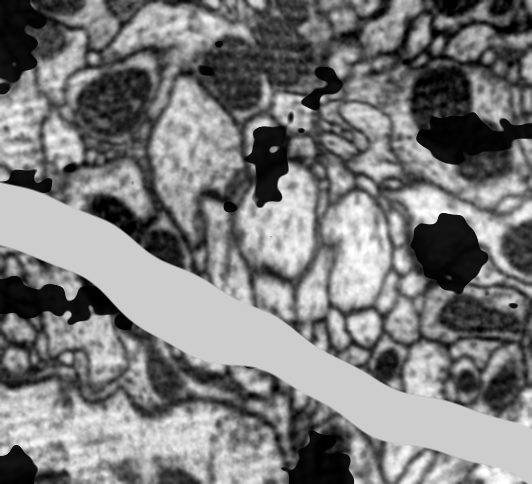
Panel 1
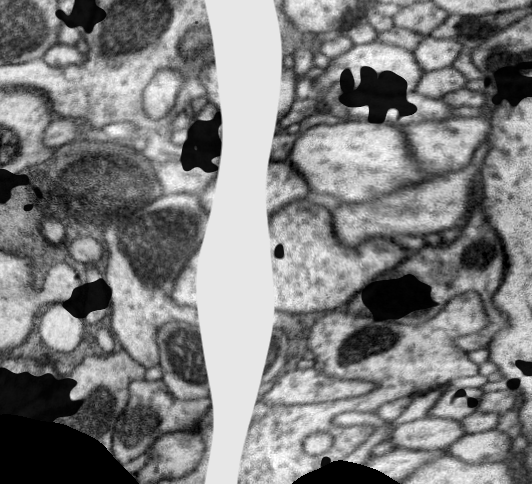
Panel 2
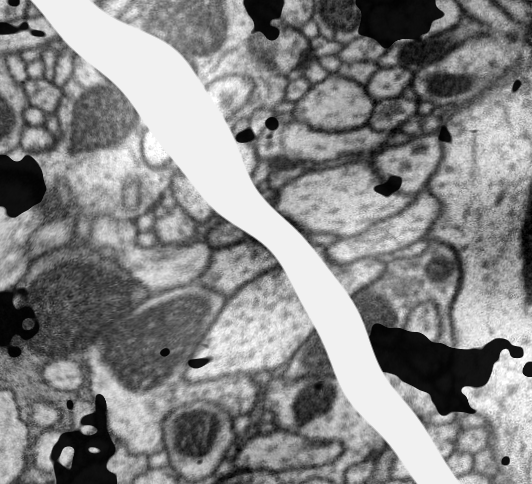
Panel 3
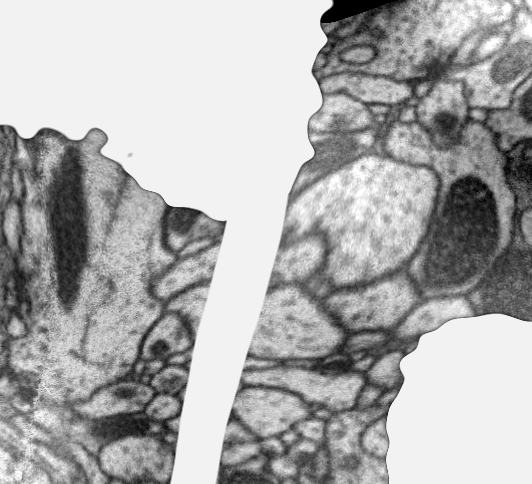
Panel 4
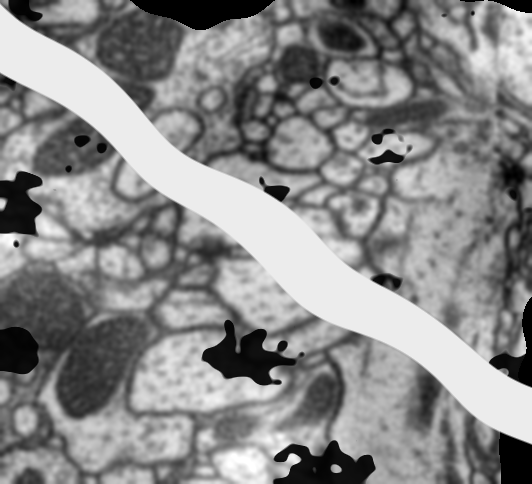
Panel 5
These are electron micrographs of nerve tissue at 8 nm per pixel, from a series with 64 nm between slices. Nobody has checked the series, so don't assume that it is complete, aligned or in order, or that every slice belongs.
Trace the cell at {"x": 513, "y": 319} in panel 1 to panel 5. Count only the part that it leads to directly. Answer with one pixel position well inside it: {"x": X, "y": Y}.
{"x": 300, "y": 70}

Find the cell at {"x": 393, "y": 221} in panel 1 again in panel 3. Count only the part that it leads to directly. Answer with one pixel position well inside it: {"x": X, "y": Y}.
{"x": 296, "y": 89}

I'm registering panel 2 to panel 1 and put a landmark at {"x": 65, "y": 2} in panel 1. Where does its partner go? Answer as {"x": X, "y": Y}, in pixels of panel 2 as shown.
{"x": 99, "y": 408}

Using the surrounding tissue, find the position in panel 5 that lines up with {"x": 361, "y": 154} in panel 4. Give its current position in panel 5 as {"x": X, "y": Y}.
{"x": 215, "y": 414}

